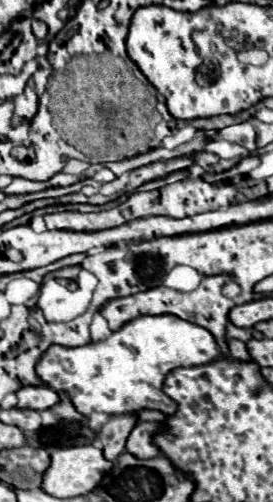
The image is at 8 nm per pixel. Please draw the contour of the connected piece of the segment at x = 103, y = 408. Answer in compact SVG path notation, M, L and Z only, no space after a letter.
M173 314L139 316L123 324L109 338L89 342L85 346L49 346L37 366L37 376L55 392L67 392L75 410L83 416L105 412L111 416L135 414L143 408L153 408L163 414L175 412L175 404L165 404L161 390L167 372L179 366L199 366L219 356L215 338L205 328L181 320Z

